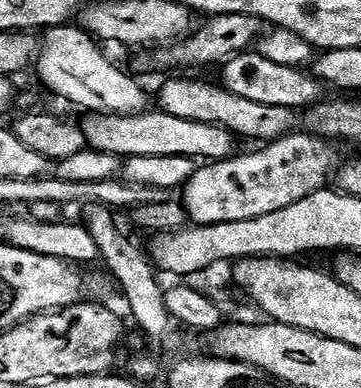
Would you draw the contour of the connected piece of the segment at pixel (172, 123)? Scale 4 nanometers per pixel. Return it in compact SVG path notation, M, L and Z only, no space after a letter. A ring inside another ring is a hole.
M162 112L142 114L92 114L82 119L83 134L92 150L120 156L185 156L196 160L222 160L232 157L236 139L225 129L213 124L181 120Z

